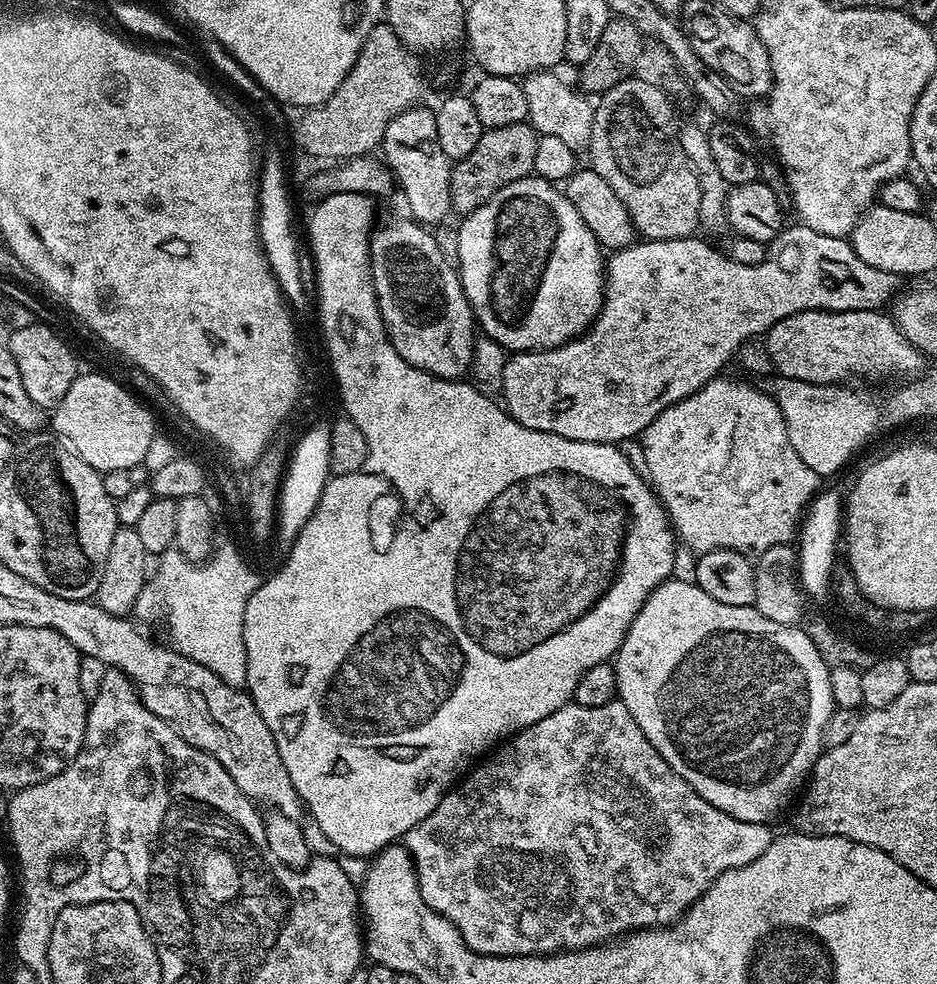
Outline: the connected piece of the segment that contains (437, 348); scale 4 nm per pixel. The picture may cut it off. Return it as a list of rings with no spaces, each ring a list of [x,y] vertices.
[[[411,218],[382,224],[373,231],[372,239],[368,242],[368,253],[372,259],[372,281],[376,301],[394,350],[398,350],[398,354],[402,354],[402,358],[406,358],[410,366],[443,380],[467,377],[473,367],[478,325],[464,293],[459,271],[442,258],[433,233],[425,225]]]

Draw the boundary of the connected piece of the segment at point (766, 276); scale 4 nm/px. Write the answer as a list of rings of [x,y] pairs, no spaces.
[[[803,226],[785,227],[772,239],[770,251],[766,259],[755,266],[746,266],[742,262],[733,260],[731,256],[711,248],[704,240],[696,240],[695,235],[687,236],[681,240],[644,240],[631,244],[629,248],[613,251],[606,260],[606,279],[604,282],[604,304],[600,307],[600,315],[595,324],[582,336],[566,342],[557,348],[544,348],[541,352],[513,352],[507,357],[504,369],[498,381],[498,388],[504,391],[503,407],[522,426],[530,430],[542,430],[546,434],[558,434],[562,438],[570,438],[578,442],[598,442],[599,444],[619,445],[625,440],[639,437],[662,414],[664,408],[674,406],[679,400],[690,398],[702,386],[717,379],[720,372],[728,363],[733,363],[734,357],[739,353],[740,347],[747,340],[763,337],[775,324],[782,322],[782,318],[790,318],[790,314],[798,314],[806,310],[822,310],[823,312],[857,312],[866,310],[874,312],[893,303],[894,297],[901,291],[901,277],[874,270],[874,266],[866,266],[862,258],[853,250],[847,239],[838,236],[818,234],[818,230],[810,230]]]

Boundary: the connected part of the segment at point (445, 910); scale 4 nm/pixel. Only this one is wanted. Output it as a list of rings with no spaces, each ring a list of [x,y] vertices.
[[[617,698],[610,701],[606,706],[594,706],[593,708],[578,706],[574,702],[563,704],[558,710],[554,710],[554,714],[546,714],[546,718],[542,718],[542,722],[534,722],[534,726],[517,732],[515,736],[503,741],[491,755],[481,759],[455,787],[447,792],[442,798],[442,802],[438,802],[436,809],[425,820],[418,826],[414,826],[402,837],[402,843],[407,848],[408,853],[411,854],[412,863],[416,865],[418,886],[426,906],[430,906],[438,914],[447,918],[460,931],[466,946],[470,946],[470,950],[474,950],[483,956],[550,956],[553,952],[576,952],[580,948],[595,948],[598,944],[615,941],[619,937],[627,936],[630,932],[638,932],[641,928],[663,928],[676,923],[716,883],[719,876],[735,868],[746,866],[750,862],[754,862],[754,858],[762,855],[774,839],[772,830],[767,824],[742,822],[738,818],[730,818],[730,814],[718,810],[718,806],[710,806],[710,802],[706,802],[706,798],[702,798],[702,794],[698,794],[694,790],[694,786],[690,786],[686,782],[686,778],[677,774],[666,762],[666,758],[662,758],[662,754],[658,754],[658,750],[654,750],[654,746],[650,746],[650,738],[646,738],[646,734],[642,734],[642,726],[638,726],[638,722],[634,722],[630,710],[626,710],[626,706]]]

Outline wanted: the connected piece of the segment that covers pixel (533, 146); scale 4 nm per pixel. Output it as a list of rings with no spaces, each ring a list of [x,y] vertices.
[[[528,122],[514,126],[498,126],[485,130],[478,138],[478,146],[466,154],[464,160],[457,160],[452,165],[450,174],[450,202],[452,212],[467,214],[478,210],[478,206],[502,190],[510,182],[525,180],[534,173],[534,157],[538,155],[540,136]]]

